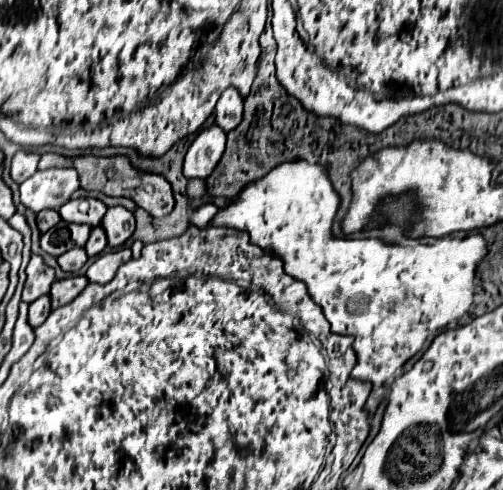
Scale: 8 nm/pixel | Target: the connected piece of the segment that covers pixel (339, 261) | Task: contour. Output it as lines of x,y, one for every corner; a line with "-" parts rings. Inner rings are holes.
286,162
270,170
264,178
248,184
236,196
236,200
224,210
218,210
214,204
200,206
190,214
190,226
204,230
212,222
212,226
228,226
240,232
248,232
254,244
258,244
260,248
272,248
274,254
284,260
286,274
304,282
312,300
318,306
322,306
324,316
332,326
332,332
354,336
354,350
358,356
358,364
352,370
352,376
358,380
372,382
374,390
366,402
366,410
372,416
376,406
388,392
388,386
394,380
394,372
402,368
408,358
422,351
428,338
431,341
432,336
436,337
450,322
464,316
472,306
474,272
478,262
486,256
486,244
480,234
466,236
462,240
454,238
452,242
442,242
442,254
440,254
440,246
402,248
402,246
386,246
380,240
332,238
332,218
338,210
338,204
340,204
340,196
334,192
326,168
306,162

